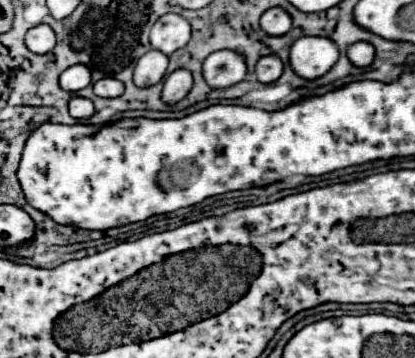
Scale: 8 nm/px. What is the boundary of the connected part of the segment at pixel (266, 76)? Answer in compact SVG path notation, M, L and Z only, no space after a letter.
M266 55L256 63L256 79L260 83L274 83L282 75L282 63L276 55Z

